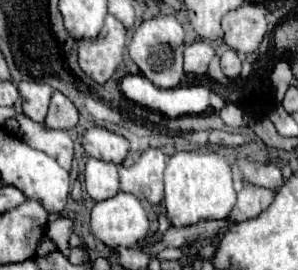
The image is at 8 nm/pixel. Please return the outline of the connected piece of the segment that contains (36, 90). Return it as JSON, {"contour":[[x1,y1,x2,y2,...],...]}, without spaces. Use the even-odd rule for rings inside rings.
{"contour":[[19,83,19,93,23,99,23,113,37,121,43,123,47,117,47,109,49,109,49,101,53,95,53,89,47,83]]}

